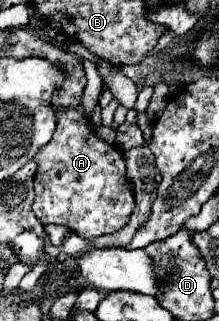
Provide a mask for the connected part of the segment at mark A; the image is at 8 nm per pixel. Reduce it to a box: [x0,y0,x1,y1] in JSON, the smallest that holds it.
[32,108,134,238]

